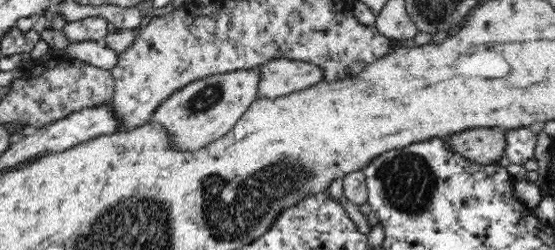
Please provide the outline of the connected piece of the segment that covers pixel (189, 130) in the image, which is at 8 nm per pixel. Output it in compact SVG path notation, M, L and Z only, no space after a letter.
M244 69L207 76L187 84L162 101L150 116L147 124L166 131L166 147L172 151L191 152L222 138L252 102L258 92L258 70Z

